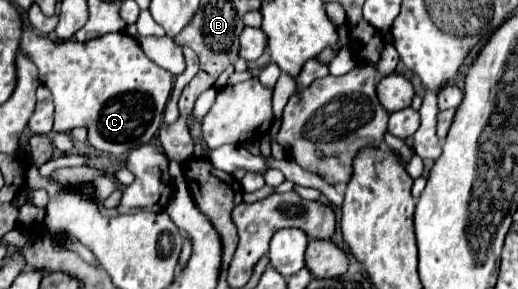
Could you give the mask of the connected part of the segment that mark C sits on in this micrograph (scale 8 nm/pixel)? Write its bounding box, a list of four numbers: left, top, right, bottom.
[21,29,173,155]

